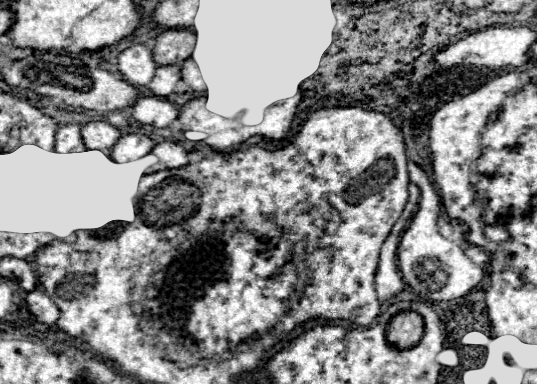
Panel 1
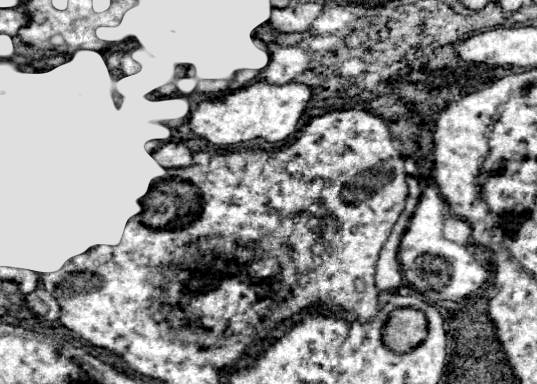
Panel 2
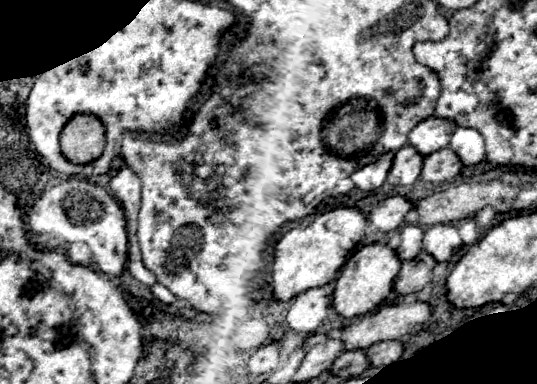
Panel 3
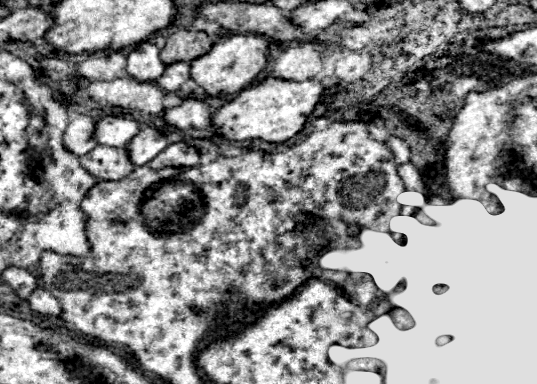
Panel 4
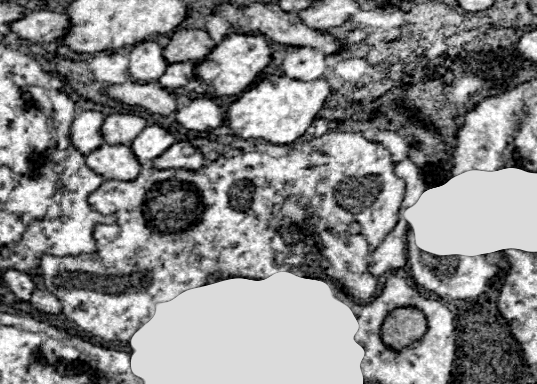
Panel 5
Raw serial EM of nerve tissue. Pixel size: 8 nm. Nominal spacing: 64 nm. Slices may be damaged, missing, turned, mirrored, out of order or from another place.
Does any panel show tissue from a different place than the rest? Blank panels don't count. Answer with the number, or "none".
none

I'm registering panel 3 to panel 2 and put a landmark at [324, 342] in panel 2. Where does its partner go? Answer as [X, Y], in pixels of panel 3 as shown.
[148, 91]

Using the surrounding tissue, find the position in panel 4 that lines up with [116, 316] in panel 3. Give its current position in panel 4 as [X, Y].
[454, 155]

